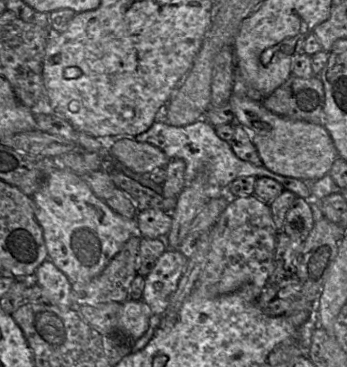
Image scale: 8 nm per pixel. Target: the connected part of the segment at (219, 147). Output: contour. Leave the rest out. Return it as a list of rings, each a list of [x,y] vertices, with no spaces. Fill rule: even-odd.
[[[200,119],[182,127],[171,126],[163,120],[157,120],[147,131],[134,136],[134,139],[138,142],[150,143],[158,147],[164,152],[168,159],[182,159],[186,164],[184,173],[185,186],[189,185],[198,173],[204,172],[209,185],[209,198],[227,195],[228,186],[232,181],[240,177],[268,177],[279,182],[284,190],[291,191],[297,197],[307,200],[311,207],[314,223],[324,217],[319,206],[319,201],[311,197],[310,190],[304,181],[273,173],[264,165],[256,166],[250,162],[241,160],[235,155],[229,143],[217,136],[215,127],[205,119]]]

